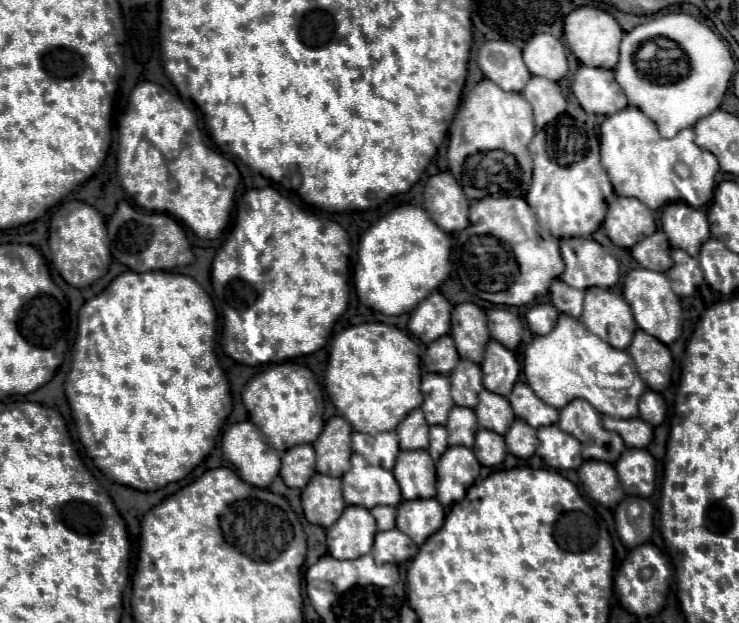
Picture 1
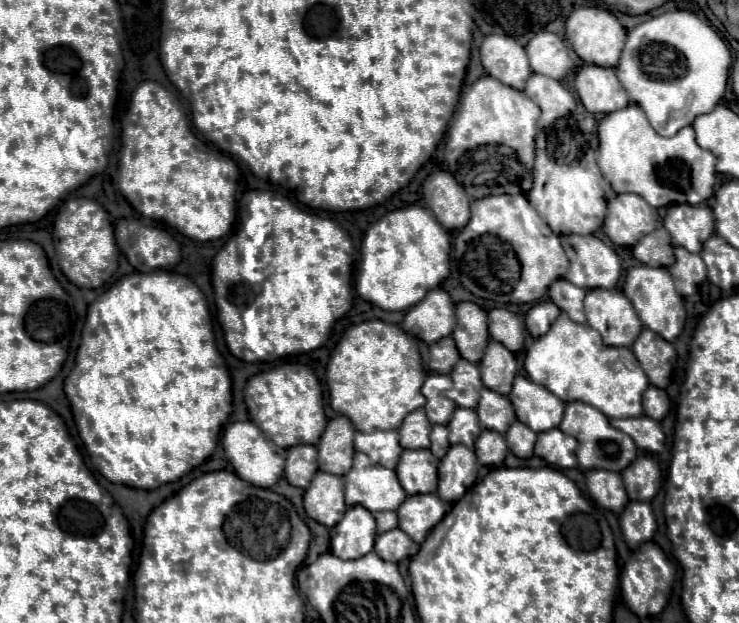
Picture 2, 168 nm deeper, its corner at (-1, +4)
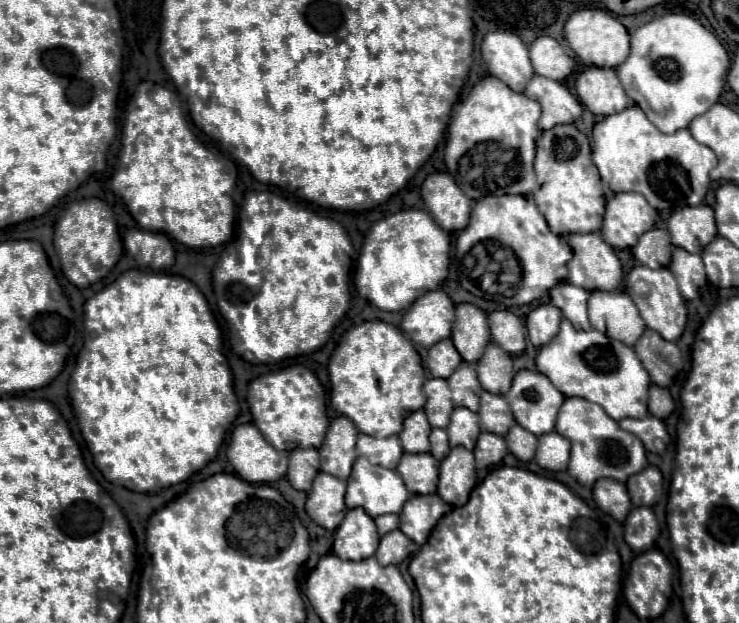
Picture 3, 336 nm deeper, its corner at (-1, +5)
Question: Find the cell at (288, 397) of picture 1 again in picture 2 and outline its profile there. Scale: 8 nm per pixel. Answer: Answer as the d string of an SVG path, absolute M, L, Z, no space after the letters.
M282 363L270 371L262 371L248 379L244 391L250 419L282 449L318 443L327 424L323 400L321 384L316 375L308 365L302 363Z

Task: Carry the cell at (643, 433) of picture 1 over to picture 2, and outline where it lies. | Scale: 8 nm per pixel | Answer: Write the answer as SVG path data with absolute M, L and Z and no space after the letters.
M642 415L630 419L610 419L610 425L630 435L638 449L648 453L660 453L664 449L664 433L658 421Z

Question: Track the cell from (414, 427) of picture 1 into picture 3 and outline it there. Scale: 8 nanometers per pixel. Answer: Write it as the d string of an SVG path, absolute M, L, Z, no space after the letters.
M416 410L412 412L406 420L404 420L404 430L398 434L402 448L410 454L418 454L418 452L430 452L430 424L426 420L424 410Z

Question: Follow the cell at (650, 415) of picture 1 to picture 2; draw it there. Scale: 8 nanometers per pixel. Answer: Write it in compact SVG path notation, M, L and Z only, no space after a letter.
M650 385L650 387L644 391L642 405L644 405L644 415L662 421L664 415L668 413L670 399L668 399L668 395L666 395L664 389L658 389L658 387L652 387L652 385Z

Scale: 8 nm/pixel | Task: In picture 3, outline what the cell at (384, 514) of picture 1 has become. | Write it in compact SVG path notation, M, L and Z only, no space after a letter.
M384 514L384 516L374 518L374 522L376 522L376 526L378 526L378 534L382 536L382 534L388 534L390 530L396 530L400 520L398 520L396 514Z

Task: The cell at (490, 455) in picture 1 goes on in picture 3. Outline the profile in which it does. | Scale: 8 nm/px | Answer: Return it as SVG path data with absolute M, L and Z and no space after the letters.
M482 432L476 448L474 448L474 456L476 456L476 468L490 468L502 462L502 458L506 456L506 442L502 436L498 434L490 434L490 432Z

